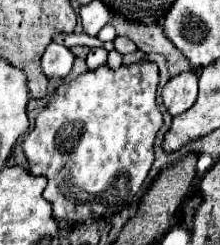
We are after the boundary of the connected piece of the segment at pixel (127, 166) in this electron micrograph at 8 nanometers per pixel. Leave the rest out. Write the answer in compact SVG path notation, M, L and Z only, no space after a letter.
M150 61L132 63L120 69L102 65L96 71L86 71L80 77L62 83L52 93L48 105L40 111L34 129L24 141L24 153L30 163L30 173L48 177L44 199L52 203L56 219L84 223L92 217L118 213L138 193L154 161L154 137L164 125L162 113L156 105L158 81L158 67Z

